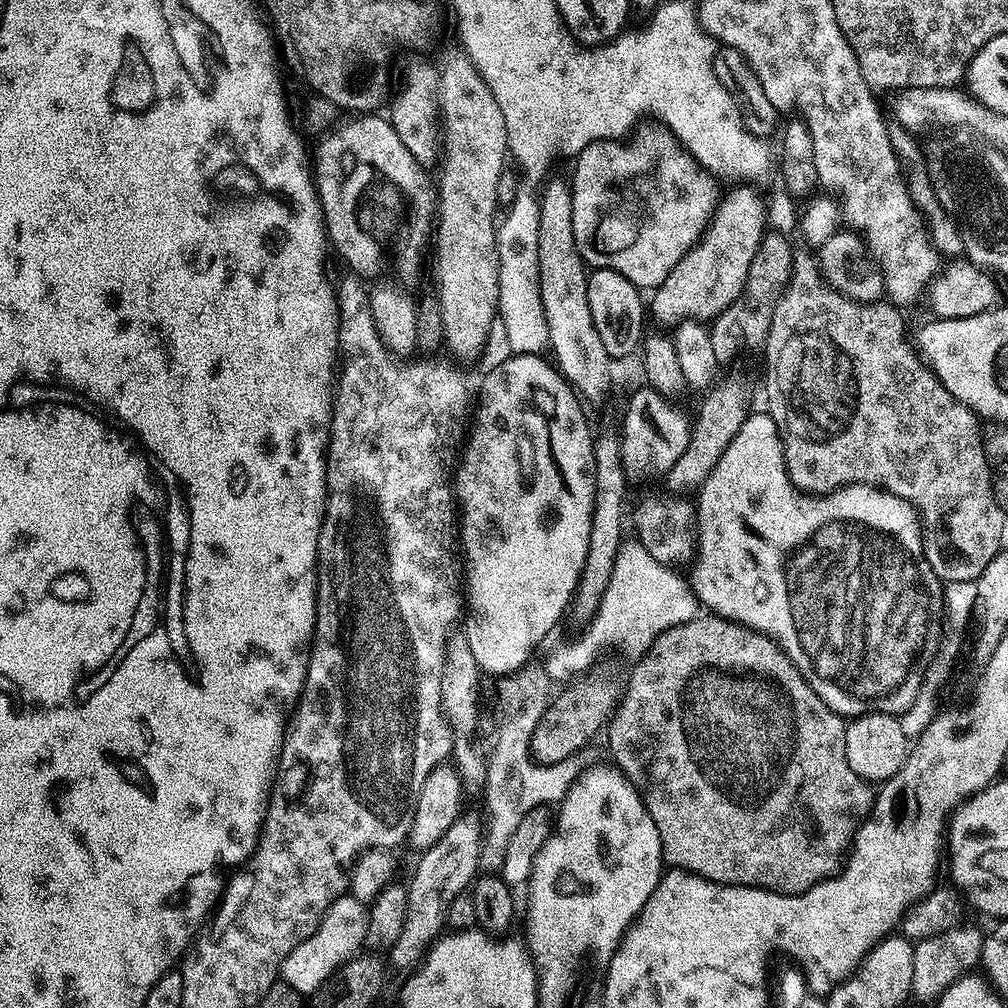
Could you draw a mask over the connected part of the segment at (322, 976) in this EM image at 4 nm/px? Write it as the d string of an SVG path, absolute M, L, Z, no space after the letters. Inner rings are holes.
M351 894L337 898L324 912L322 922L306 942L298 942L294 950L286 958L280 968L280 976L287 984L294 986L301 996L311 997L311 992L316 992L320 987L327 985L335 977L348 960L357 955L364 948L366 926L368 925L368 908L358 902Z

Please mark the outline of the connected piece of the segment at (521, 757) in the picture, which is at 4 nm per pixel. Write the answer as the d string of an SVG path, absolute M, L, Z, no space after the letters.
M530 662L519 672L505 677L499 684L498 698L500 700L500 724L496 732L496 740L488 750L487 782L484 784L482 801L484 812L482 814L483 840L480 843L479 864L481 871L498 872L506 858L510 838L518 830L522 818L530 810L550 804L550 796L556 796L562 788L560 780L546 780L542 778L556 778L556 770L548 770L548 764L537 764L532 760L529 750L529 740L533 736L534 726L541 720L542 714L550 703L552 681L545 674L541 663Z

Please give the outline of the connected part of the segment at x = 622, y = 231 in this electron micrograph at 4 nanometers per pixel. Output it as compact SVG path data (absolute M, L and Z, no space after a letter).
M644 122L644 123L652 123L652 124L644 124L644 125L642 125L642 126L641 126L641 128L640 128L640 129L638 129L638 128L639 128L639 127L637 127L637 128L636 128L636 129L635 129L635 131L633 131L633 132L632 132L632 133L631 133L631 135L629 135L629 136L628 136L628 137L627 137L627 138L615 138L615 139L612 139L612 140L600 140L600 141L594 141L594 142L593 142L593 144L591 144L591 145L590 145L590 146L586 146L586 147L585 147L585 148L583 148L583 150L582 150L582 151L580 151L580 153L578 153L578 155L577 155L577 156L576 156L576 157L575 157L575 160L574 160L574 163L576 163L576 169L574 169L574 170L573 170L573 172L572 172L572 176L571 176L571 175L570 175L570 187L571 187L571 190L572 190L572 217L573 217L573 218L574 218L574 242L575 242L575 243L576 243L576 245L577 245L577 246L578 246L578 250L579 250L579 251L580 251L580 256L581 256L581 258L582 258L582 259L584 259L584 263L585 263L585 265L587 265L587 267L588 267L588 268L589 268L589 269L592 269L592 270L595 270L595 269L597 269L597 268L605 268L605 269L606 269L606 270L614 270L614 271L615 271L615 272L617 272L617 273L618 273L618 274L622 274L622 278L630 278L630 282L634 282L634 286L635 286L635 287L636 287L636 288L639 288L639 289L641 289L641 290L655 290L655 288L656 288L656 287L657 287L657 286L659 286L659 285L660 285L660 284L661 284L661 283L662 283L662 282L663 282L663 280L664 280L664 279L665 279L665 278L666 278L666 274L670 274L670 270L674 270L674 266L678 266L678 262L679 262L679 261L680 261L680 260L681 260L681 259L682 259L682 258L683 258L683 257L684 257L684 256L685 256L685 254L686 254L686 253L687 253L687 252L689 252L689 250L690 250L690 249L691 249L691 248L693 248L693 247L694 247L694 246L695 246L695 245L696 245L696 244L697 244L697 243L699 243L699 241L700 241L700 238L701 238L701 236L703 236L703 234L704 234L704 232L705 232L705 230L706 230L706 229L708 229L708 224L709 224L709 223L711 223L711 221L712 221L712 216L713 216L713 215L715 215L715 213L716 213L716 210L717 210L717 208L718 208L718 207L719 207L719 205L720 205L720 203L721 203L721 201L722 201L722 193L721 193L721 194L720 194L720 184L721 184L721 181L720 181L720 180L719 180L719 179L717 179L717 177L716 177L716 176L715 176L715 175L713 175L713 173L710 173L710 172L708 172L708 171L707 171L707 169L705 169L705 168L703 168L703 166L701 166L701 164L699 164L699 162L698 162L698 161L697 161L697 160L695 160L695 158L694 158L694 157L692 157L692 156L691 156L691 155L690 155L690 153L689 153L689 152L687 152L687 150L685 150L685 149L684 149L684 145L683 145L683 144L681 144L681 143L680 143L680 140L679 140L679 139L678 139L678 138L677 138L677 137L676 137L676 135L675 135L675 134L673 134L673 133L672 133L672 131L671 131L671 130L669 130L669 128L668 128L668 127L667 127L667 126L665 126L665 125L664 125L664 124L661 124L661 123L659 123L659 122Z

